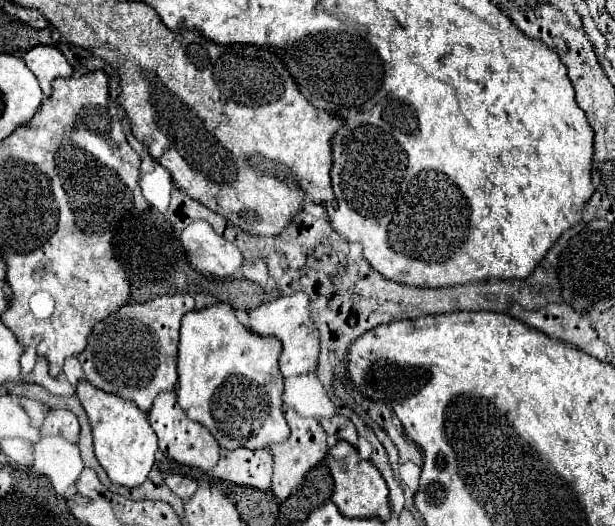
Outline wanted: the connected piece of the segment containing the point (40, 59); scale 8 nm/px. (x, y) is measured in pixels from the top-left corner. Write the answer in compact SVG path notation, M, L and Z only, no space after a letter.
M37 45L37 47L33 47L25 55L25 63L35 73L45 97L49 97L49 93L51 93L53 79L73 75L73 67L65 59L65 55L53 45Z

